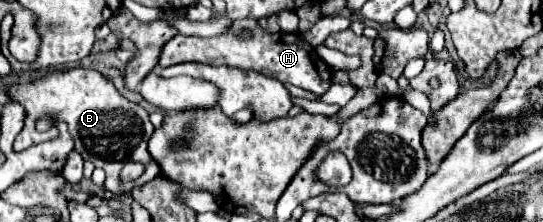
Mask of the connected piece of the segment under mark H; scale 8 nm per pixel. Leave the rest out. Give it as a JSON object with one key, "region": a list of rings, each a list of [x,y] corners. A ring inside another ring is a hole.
{"region":[[[236,20],[232,24],[232,30],[224,36],[214,36],[214,38],[176,34],[172,40],[164,44],[158,66],[166,68],[172,64],[180,64],[180,62],[208,62],[214,66],[228,64],[228,66],[242,68],[242,70],[256,70],[280,82],[290,82],[318,96],[324,94],[328,86],[332,84],[332,70],[318,58],[318,54],[314,52],[310,44],[300,40],[298,34],[280,34],[280,32],[268,34],[268,32],[258,30],[258,24],[254,20]],[[242,32],[246,32],[248,36],[242,38],[240,36]]]}

